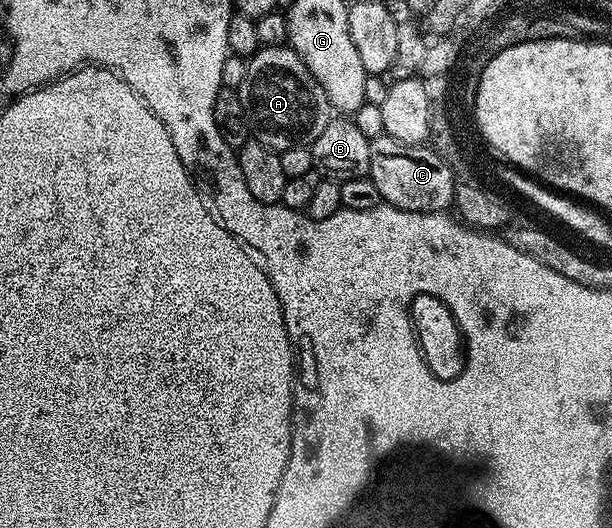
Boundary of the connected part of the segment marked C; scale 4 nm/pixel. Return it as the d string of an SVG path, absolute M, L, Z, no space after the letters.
M386 134L374 137L371 141L367 176L374 181L381 200L387 206L403 211L433 213L447 212L453 206L458 180L439 152L424 143L407 144Z

